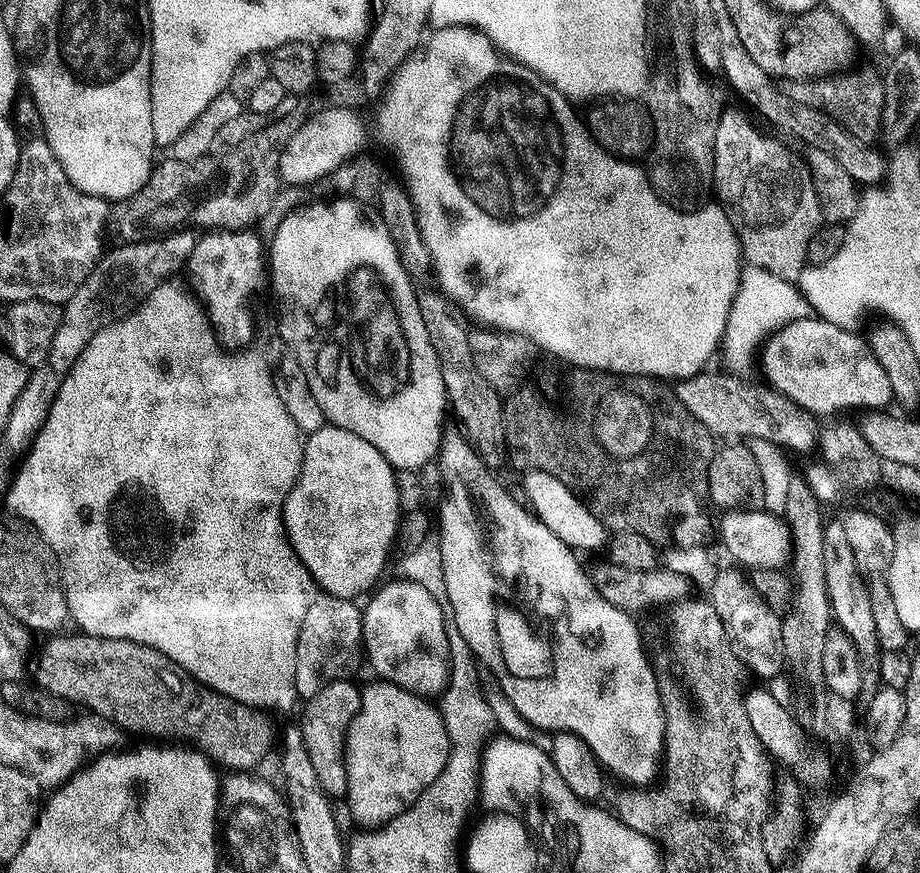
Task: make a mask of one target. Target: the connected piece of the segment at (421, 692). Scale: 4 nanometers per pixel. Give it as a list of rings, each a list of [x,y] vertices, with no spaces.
[[[396,578],[385,588],[377,587],[370,599],[372,601],[362,608],[366,617],[364,651],[376,676],[418,696],[428,698],[443,693],[448,687],[450,661],[446,626],[438,602],[434,602],[422,586],[403,578]]]

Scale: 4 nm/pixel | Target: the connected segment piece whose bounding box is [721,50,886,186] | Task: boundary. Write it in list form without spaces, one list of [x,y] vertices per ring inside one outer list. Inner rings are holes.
[[[724,50],[721,54],[721,69],[727,74],[726,80],[729,85],[736,87],[736,92],[749,104],[752,108],[757,108],[770,123],[776,128],[785,128],[792,136],[797,136],[800,140],[805,140],[809,149],[828,152],[834,158],[840,156],[840,160],[844,160],[842,169],[848,168],[847,175],[853,180],[854,177],[860,176],[856,182],[860,186],[876,186],[881,182],[876,176],[882,180],[886,175],[886,160],[876,160],[876,156],[872,156],[873,145],[866,142],[860,142],[858,138],[852,137],[838,122],[831,120],[828,115],[821,112],[818,116],[817,108],[810,106],[802,106],[791,100],[785,92],[780,91],[777,81],[773,77],[768,76],[758,67],[753,67],[750,54],[746,54],[743,50],[730,52]],[[736,64],[740,68],[736,68]],[[736,68],[736,69],[735,69]]]

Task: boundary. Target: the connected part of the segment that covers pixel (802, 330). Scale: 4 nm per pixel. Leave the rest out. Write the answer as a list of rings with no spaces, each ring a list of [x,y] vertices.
[[[806,318],[802,322],[787,324],[785,328],[780,330],[782,334],[778,339],[772,340],[772,345],[768,348],[768,372],[772,372],[772,380],[776,380],[776,384],[780,384],[780,388],[784,388],[784,392],[787,392],[788,396],[796,396],[796,400],[800,400],[800,406],[808,404],[805,412],[809,408],[836,408],[836,404],[857,404],[860,409],[860,400],[864,400],[864,410],[887,409],[888,405],[884,403],[884,400],[887,400],[890,405],[893,403],[892,387],[890,386],[890,378],[886,378],[886,370],[882,370],[878,358],[872,356],[872,351],[868,349],[867,343],[861,337],[859,340],[858,337],[851,336],[852,332],[848,328],[839,328],[819,318]]]

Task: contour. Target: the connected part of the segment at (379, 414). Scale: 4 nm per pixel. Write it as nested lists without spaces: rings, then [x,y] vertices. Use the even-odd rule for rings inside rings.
[[[335,197],[329,201],[314,200],[312,204],[302,204],[283,217],[281,224],[271,233],[270,240],[270,288],[276,291],[278,299],[284,303],[285,312],[280,316],[280,336],[288,343],[287,351],[302,366],[306,374],[306,382],[310,382],[310,394],[322,406],[325,421],[333,428],[350,430],[350,434],[358,434],[358,438],[370,442],[374,448],[386,457],[396,470],[420,470],[423,464],[437,457],[441,438],[444,433],[444,410],[447,411],[447,392],[444,384],[438,386],[437,392],[412,392],[416,388],[416,376],[420,380],[432,380],[432,376],[440,376],[439,360],[432,360],[433,346],[424,344],[426,323],[420,324],[421,311],[416,298],[414,286],[409,274],[404,270],[398,250],[390,236],[379,211],[373,206],[368,209],[368,216],[360,216],[358,200]]]

